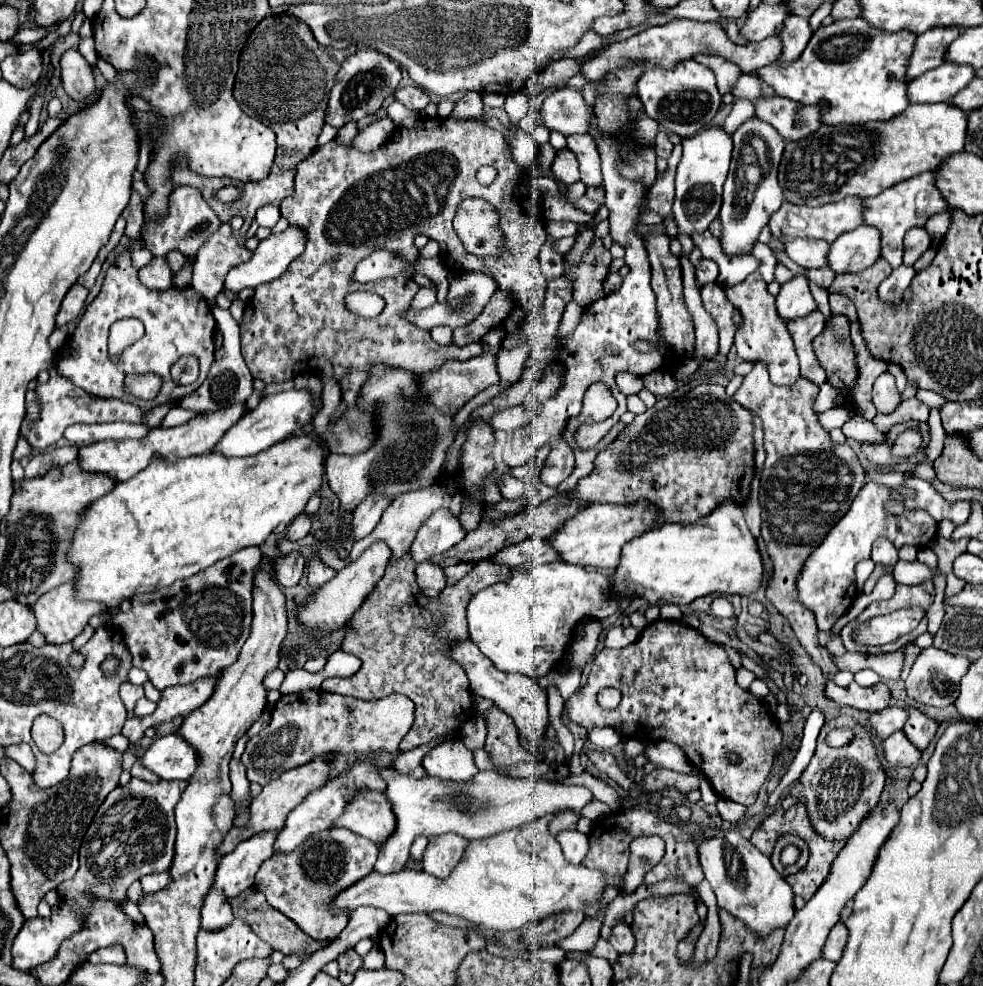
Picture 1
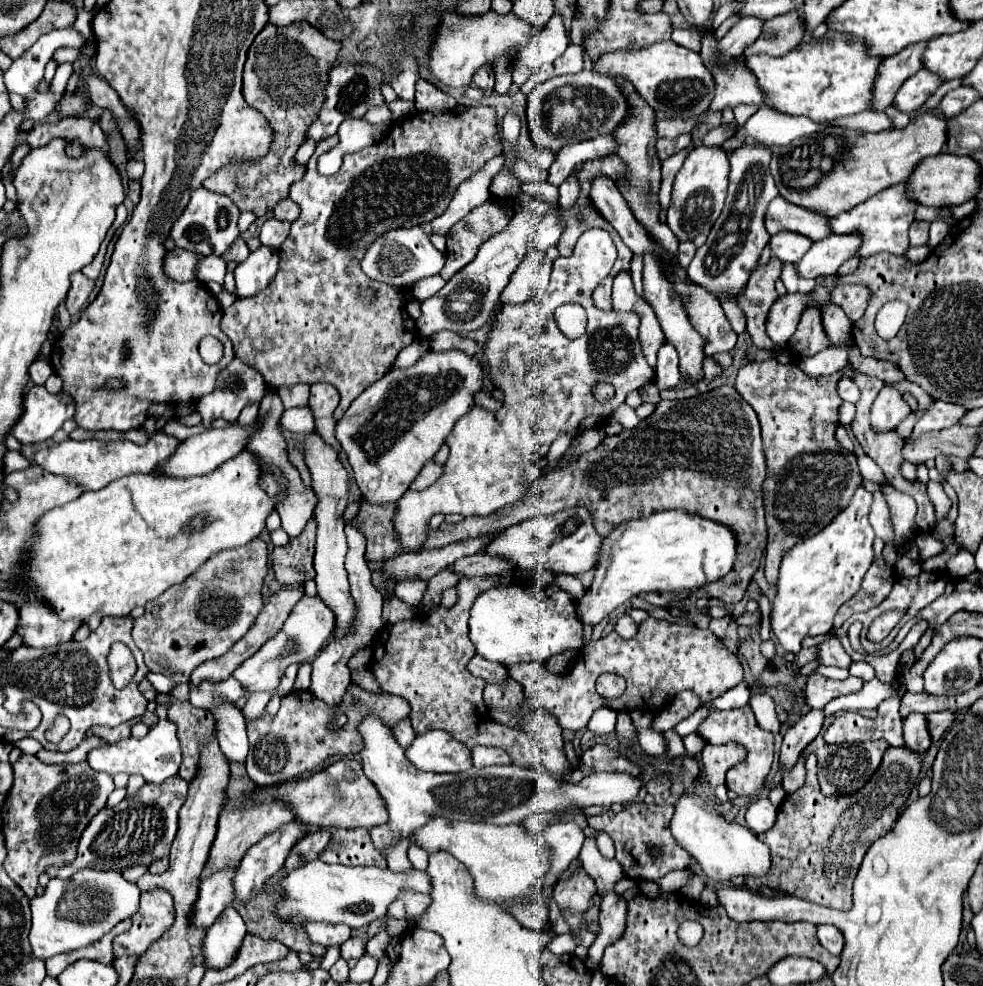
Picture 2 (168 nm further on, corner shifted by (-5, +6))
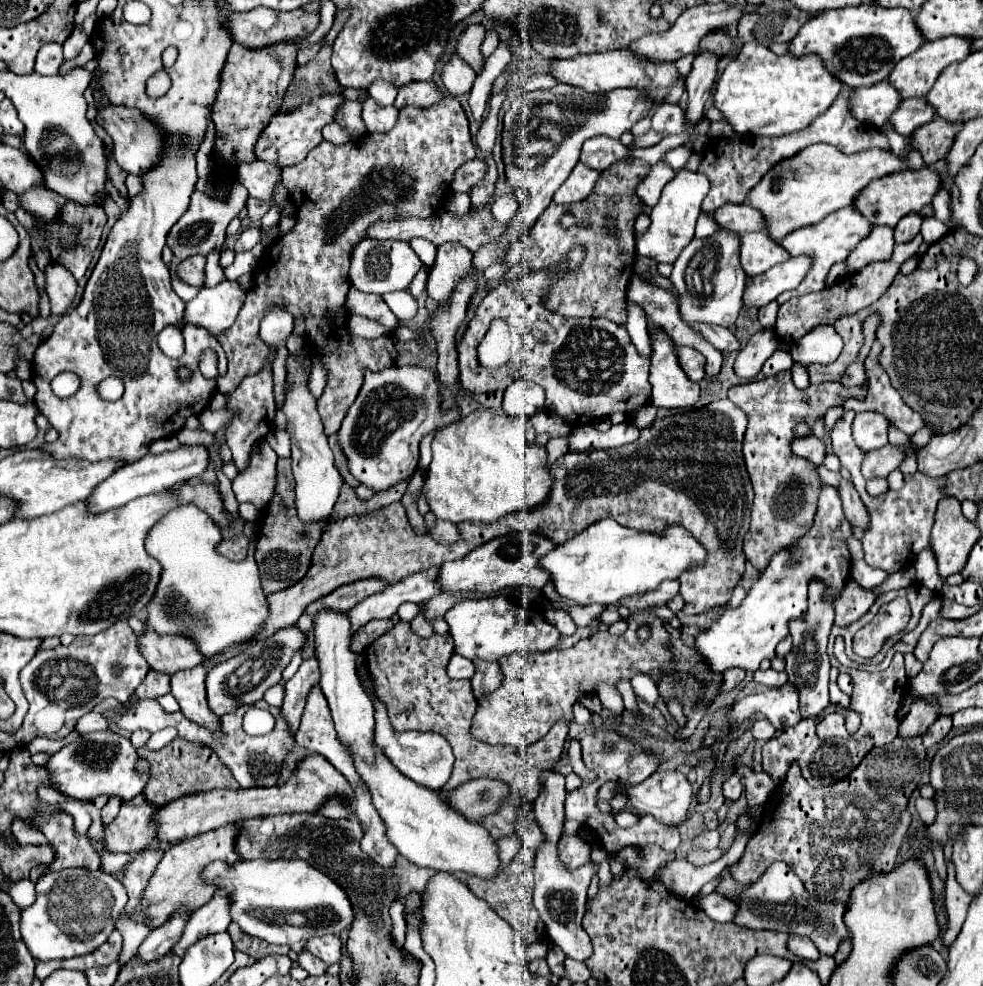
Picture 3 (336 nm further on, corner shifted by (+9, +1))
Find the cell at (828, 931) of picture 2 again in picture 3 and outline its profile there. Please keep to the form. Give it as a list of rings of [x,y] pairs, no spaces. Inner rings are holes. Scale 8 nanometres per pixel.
[[[790,935],[786,947],[788,947],[790,953],[794,953],[794,955],[800,957],[800,959],[810,959],[810,961],[814,961],[814,959],[820,957],[820,953],[818,953],[818,949],[814,947],[814,943],[812,943],[810,939],[806,939],[806,937],[800,937],[800,935]]]

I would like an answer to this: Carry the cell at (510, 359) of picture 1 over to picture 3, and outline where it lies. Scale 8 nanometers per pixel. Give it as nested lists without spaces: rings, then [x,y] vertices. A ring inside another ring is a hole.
[[[478,409],[434,437],[432,463],[422,489],[430,511],[438,519],[494,523],[508,513],[536,509],[546,503],[552,487],[552,475],[546,465],[546,447],[536,443],[536,431],[530,421]]]

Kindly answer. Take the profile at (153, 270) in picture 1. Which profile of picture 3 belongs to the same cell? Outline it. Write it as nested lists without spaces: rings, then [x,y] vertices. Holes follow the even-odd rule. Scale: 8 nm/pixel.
[[[194,255],[190,257],[186,263],[180,263],[178,267],[178,277],[182,281],[186,281],[188,285],[194,285],[194,287],[202,287],[202,279],[204,279],[204,265],[206,265],[206,257],[202,255]]]

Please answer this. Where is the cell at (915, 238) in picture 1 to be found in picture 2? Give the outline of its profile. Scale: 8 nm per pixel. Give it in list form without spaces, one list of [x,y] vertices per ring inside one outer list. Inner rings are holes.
[[[914,222],[910,226],[910,246],[924,246],[928,242],[928,222]]]

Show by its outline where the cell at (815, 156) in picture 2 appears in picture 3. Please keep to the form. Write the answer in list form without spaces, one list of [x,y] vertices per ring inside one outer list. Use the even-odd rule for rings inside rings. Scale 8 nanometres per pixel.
[[[826,143],[810,145],[798,155],[776,163],[762,181],[750,191],[748,203],[762,211],[766,223],[766,235],[774,241],[782,241],[790,231],[798,227],[814,225],[826,215],[848,207],[852,199],[874,179],[890,175],[902,169],[920,169],[924,165],[918,151],[906,151],[906,159],[896,157],[892,151],[870,149],[854,155],[844,155]]]

